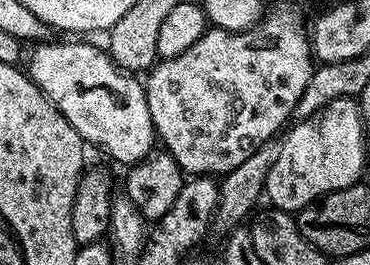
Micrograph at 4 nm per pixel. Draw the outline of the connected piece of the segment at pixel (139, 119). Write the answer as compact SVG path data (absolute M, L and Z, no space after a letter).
M41 42L29 56L27 75L37 88L54 106L75 126L75 130L86 145L106 152L113 160L118 160L124 166L140 163L149 152L155 148L155 133L151 122L151 110L147 106L145 85L136 75L122 72L108 51L96 48L93 44L53 44Z

